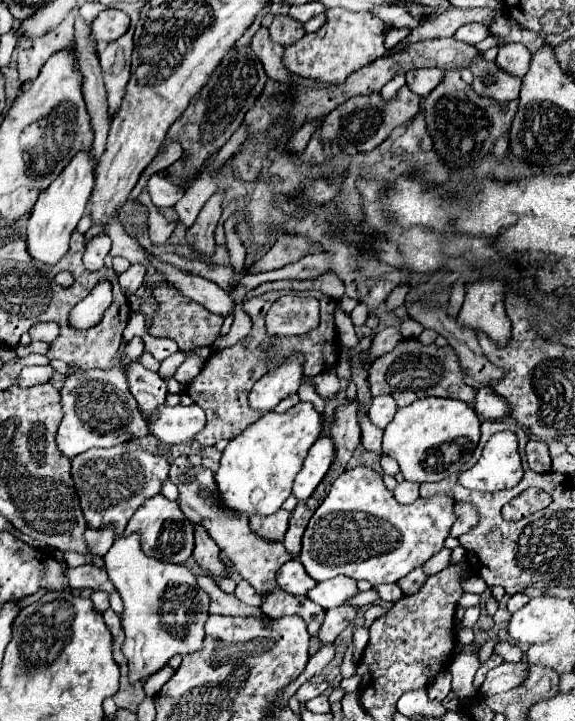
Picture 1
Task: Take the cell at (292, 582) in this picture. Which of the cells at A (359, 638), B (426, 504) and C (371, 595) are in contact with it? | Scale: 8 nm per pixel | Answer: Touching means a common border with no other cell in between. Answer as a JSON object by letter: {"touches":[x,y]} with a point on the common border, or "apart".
{"A":"apart","B":{"touches":[306,570]},"C":"apart"}

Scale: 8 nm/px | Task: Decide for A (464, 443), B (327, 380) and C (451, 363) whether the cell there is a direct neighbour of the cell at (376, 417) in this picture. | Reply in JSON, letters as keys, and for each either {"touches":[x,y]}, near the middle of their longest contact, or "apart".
{"A":{"touches":[392,418]},"B":"apart","C":{"touches":[388,394]}}

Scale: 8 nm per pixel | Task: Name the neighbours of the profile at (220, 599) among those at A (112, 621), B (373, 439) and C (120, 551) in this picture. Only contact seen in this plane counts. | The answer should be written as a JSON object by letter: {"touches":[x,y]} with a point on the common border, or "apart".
{"A":"apart","B":"apart","C":{"touches":[207,603]}}

